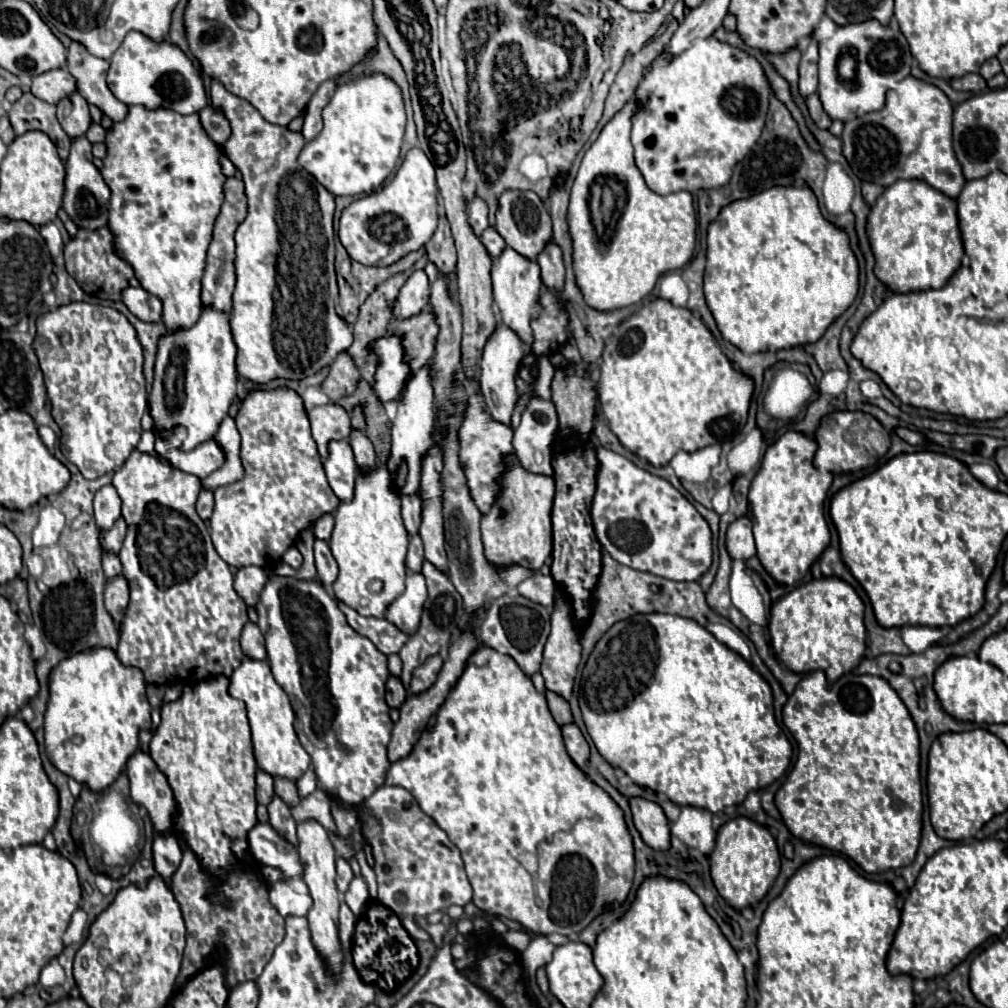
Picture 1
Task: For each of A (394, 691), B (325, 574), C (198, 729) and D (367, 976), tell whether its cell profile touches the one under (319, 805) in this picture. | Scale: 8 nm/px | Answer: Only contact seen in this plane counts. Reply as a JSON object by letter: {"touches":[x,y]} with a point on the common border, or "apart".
{"A":"apart","B":"apart","C":"apart","D":"apart"}

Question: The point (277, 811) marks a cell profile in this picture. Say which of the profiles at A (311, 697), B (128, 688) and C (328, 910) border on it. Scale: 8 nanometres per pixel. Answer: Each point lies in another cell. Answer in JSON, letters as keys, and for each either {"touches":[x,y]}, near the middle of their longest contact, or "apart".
{"A":"apart","B":"apart","C":{"touches":[296,836]}}

